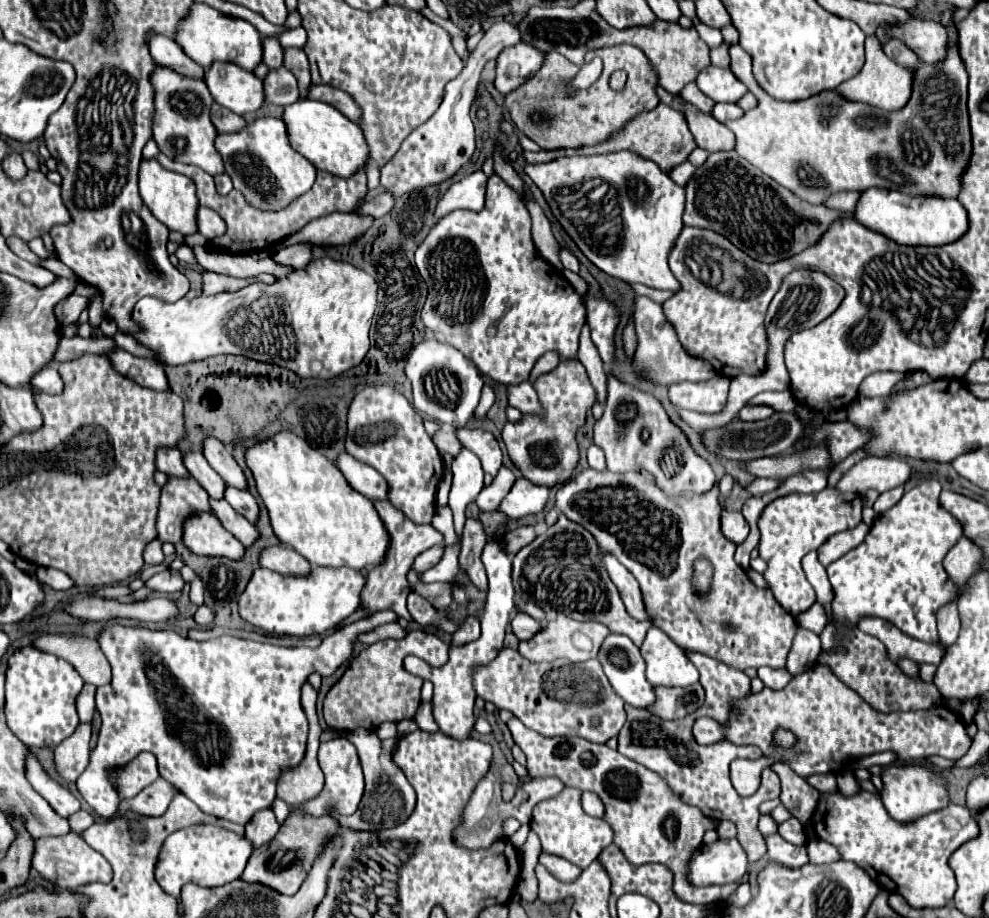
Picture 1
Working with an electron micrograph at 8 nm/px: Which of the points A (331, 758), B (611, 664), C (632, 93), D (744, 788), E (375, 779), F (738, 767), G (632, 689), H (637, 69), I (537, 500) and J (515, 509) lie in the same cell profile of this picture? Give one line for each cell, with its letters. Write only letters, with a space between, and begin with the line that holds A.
A
B G
C H
D F
E
I J

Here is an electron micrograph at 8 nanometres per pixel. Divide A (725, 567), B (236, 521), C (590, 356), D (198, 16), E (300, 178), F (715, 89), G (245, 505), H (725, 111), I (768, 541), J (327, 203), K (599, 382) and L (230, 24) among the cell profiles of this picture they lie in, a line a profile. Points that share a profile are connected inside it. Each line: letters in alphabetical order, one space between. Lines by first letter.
A
B
C K
D L
E
F
G
H
I
J

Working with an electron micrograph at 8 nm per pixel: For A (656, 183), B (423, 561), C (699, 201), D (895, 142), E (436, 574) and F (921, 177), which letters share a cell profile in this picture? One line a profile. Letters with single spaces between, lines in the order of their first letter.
A
B
C
D F
E

